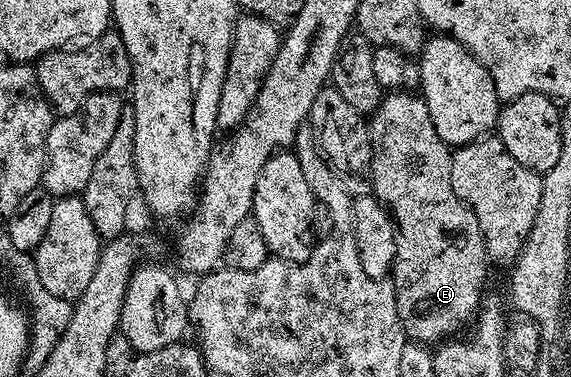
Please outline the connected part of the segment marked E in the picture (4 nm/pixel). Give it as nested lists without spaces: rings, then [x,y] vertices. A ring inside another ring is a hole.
[[[388,91],[381,96],[380,105],[370,114],[368,138],[372,141],[370,174],[372,173],[373,190],[371,189],[371,192],[374,194],[376,200],[392,214],[392,223],[396,227],[396,258],[392,264],[390,280],[392,290],[396,293],[396,306],[398,307],[400,322],[404,328],[405,338],[409,342],[419,343],[425,347],[432,347],[437,343],[447,342],[449,339],[455,338],[463,330],[460,328],[464,324],[467,326],[481,308],[482,300],[480,301],[480,296],[484,293],[484,280],[487,279],[488,268],[490,268],[488,253],[484,249],[484,236],[478,227],[478,219],[471,207],[461,197],[454,195],[454,187],[450,179],[453,150],[438,135],[438,131],[434,127],[434,119],[430,119],[430,111],[426,107],[423,96],[417,95],[412,91]]]

